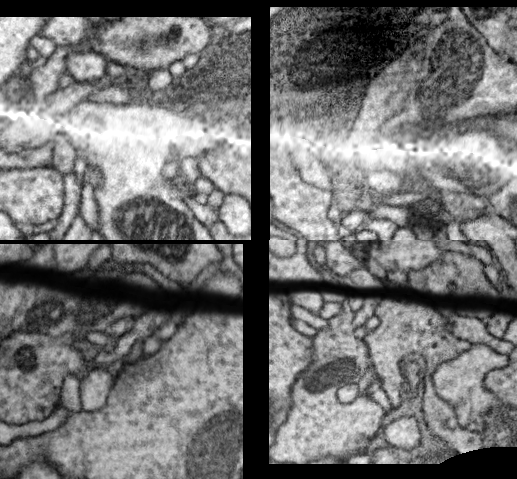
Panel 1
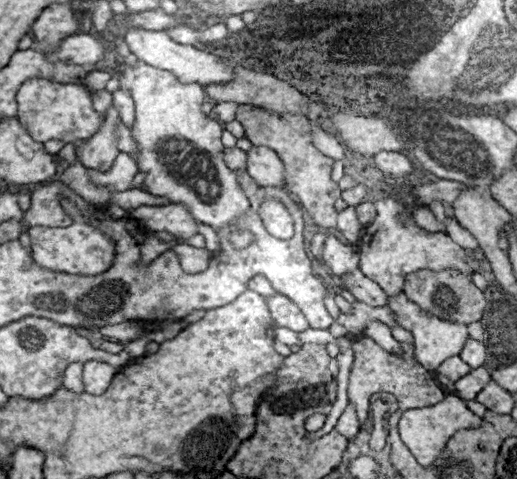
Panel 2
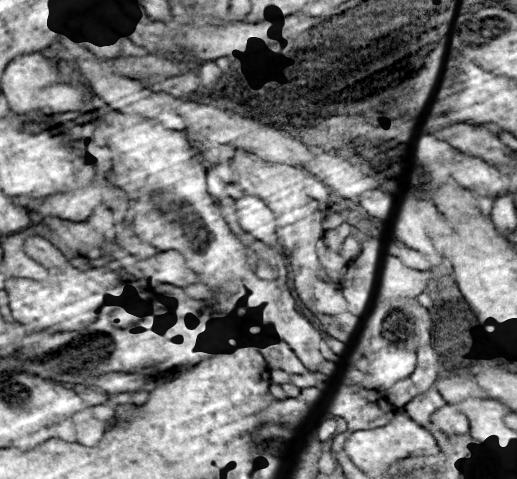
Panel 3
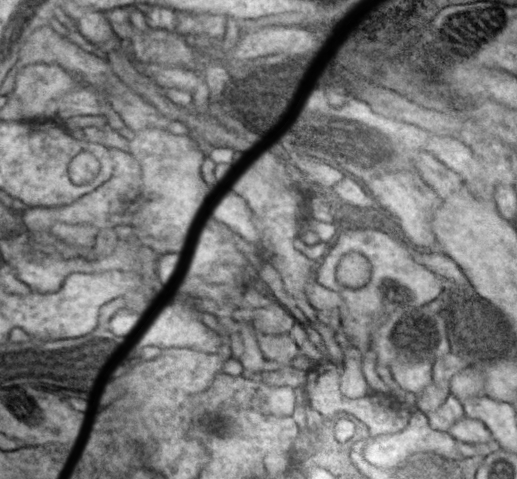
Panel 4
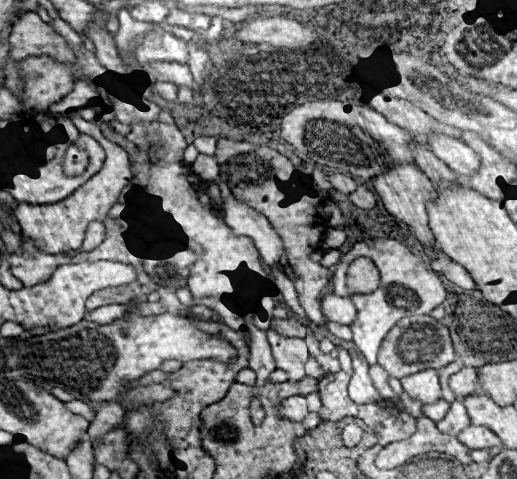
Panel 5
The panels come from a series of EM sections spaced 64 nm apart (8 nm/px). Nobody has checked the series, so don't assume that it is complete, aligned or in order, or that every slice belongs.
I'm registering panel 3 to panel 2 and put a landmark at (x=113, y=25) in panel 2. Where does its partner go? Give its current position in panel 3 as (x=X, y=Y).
(x=80, y=74)

